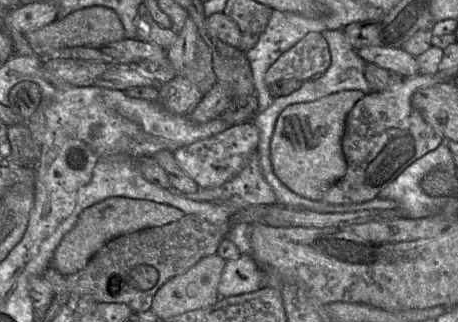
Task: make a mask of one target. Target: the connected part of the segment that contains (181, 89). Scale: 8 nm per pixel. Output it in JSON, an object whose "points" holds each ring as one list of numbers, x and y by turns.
{"points":[[175,76,159,87,157,102,176,115,190,115,204,95,190,80]]}

